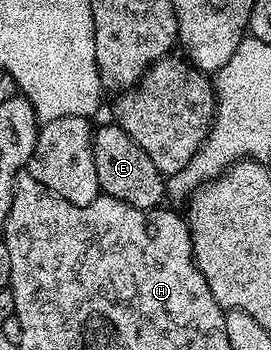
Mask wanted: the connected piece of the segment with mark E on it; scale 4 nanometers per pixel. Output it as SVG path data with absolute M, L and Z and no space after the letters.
M108 124L94 131L91 139L93 164L97 166L97 184L106 197L116 198L138 210L154 210L165 198L165 175L153 168L153 160L120 126Z

